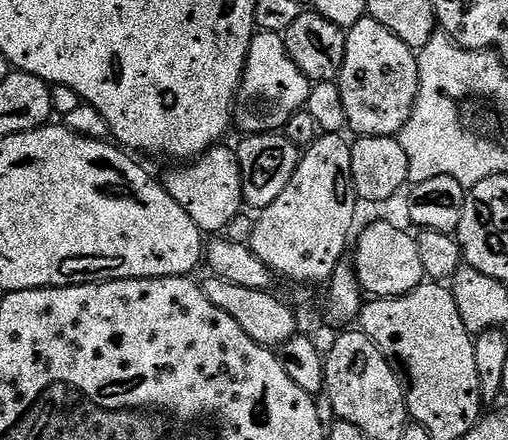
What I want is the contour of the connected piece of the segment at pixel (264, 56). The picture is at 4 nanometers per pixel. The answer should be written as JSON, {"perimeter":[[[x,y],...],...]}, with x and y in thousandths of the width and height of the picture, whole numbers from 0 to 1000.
{"perimeter":[[[504,73],[500,77],[490,95],[488,130],[467,209],[469,245],[488,248],[492,255],[478,266],[484,289],[490,291],[486,295],[494,298],[504,291],[500,289],[502,266],[520,284],[516,291],[524,300],[533,302],[563,291],[577,264],[606,236],[614,200],[614,186],[594,166],[581,143],[573,139],[569,123],[563,118],[559,86],[553,80],[526,77],[522,73]]]}

